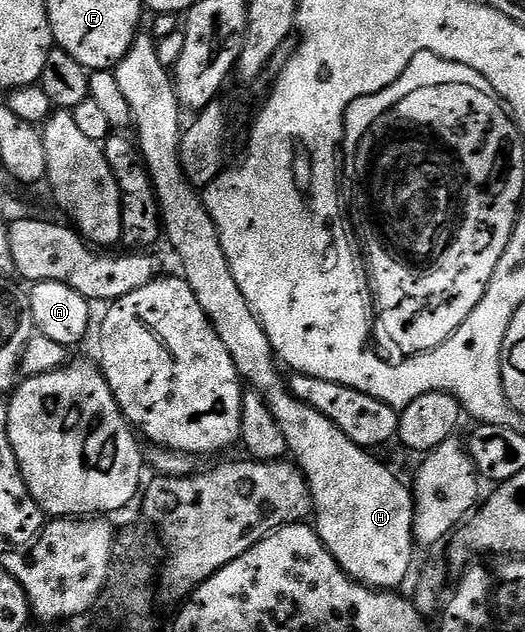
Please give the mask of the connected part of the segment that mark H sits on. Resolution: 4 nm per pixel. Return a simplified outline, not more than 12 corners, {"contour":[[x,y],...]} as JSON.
{"contour":[[154,37],[115,65],[164,239],[350,580],[400,589],[412,491],[299,402],[181,162]]}

